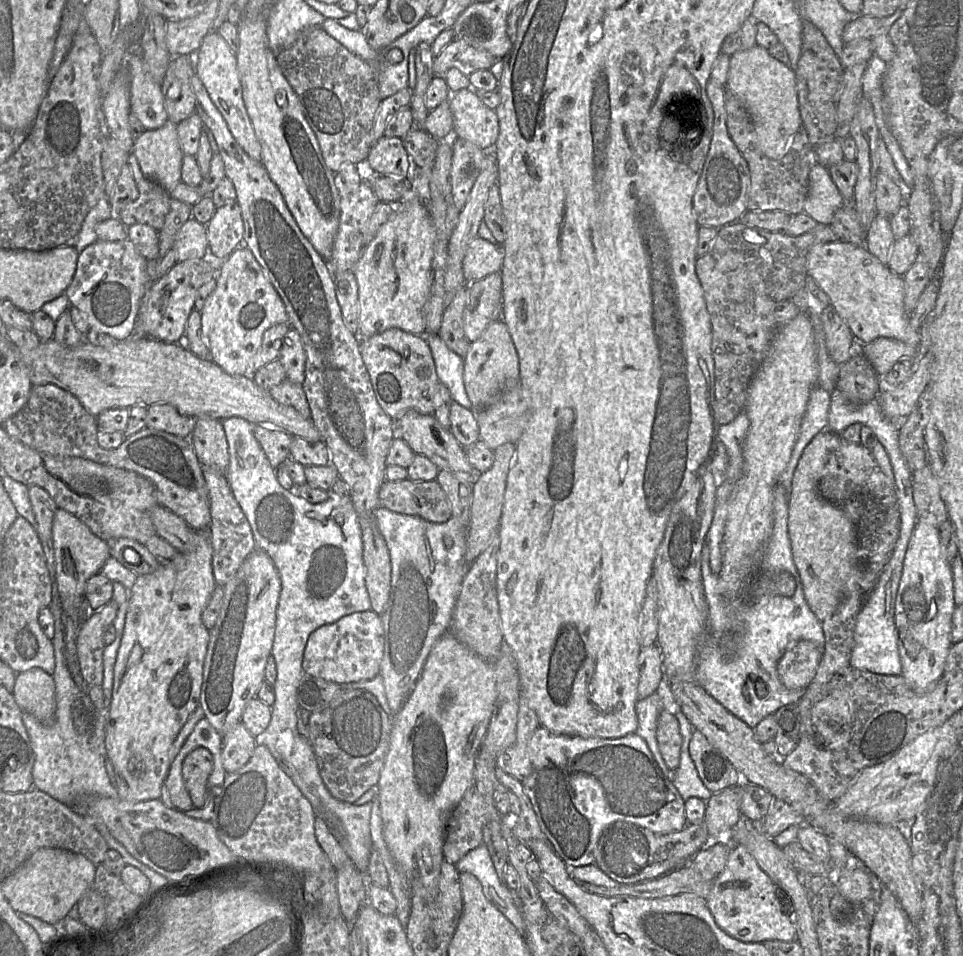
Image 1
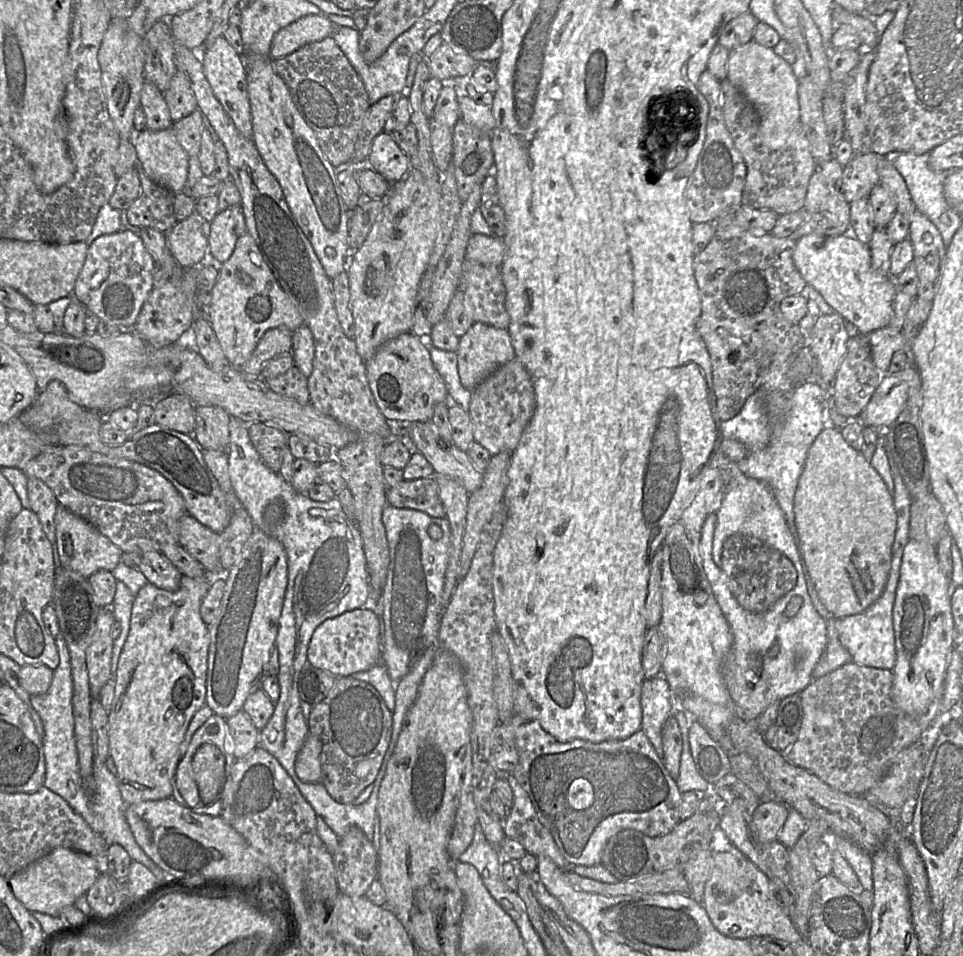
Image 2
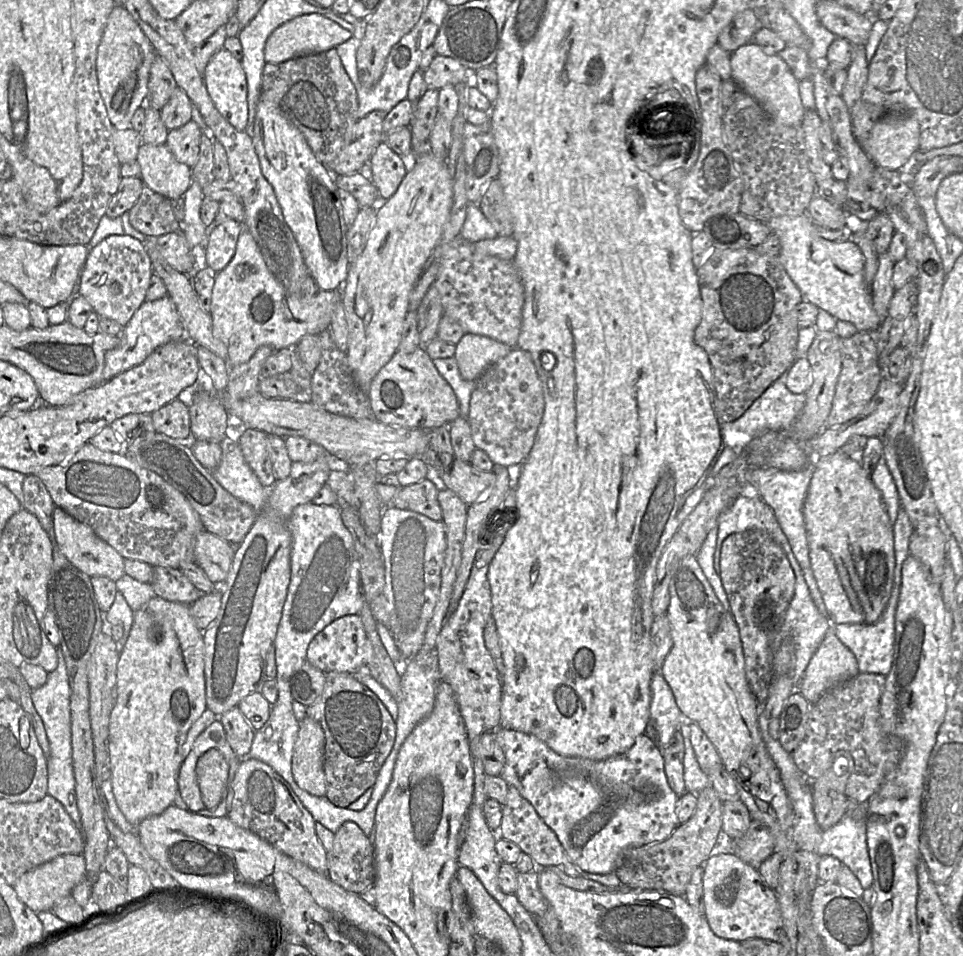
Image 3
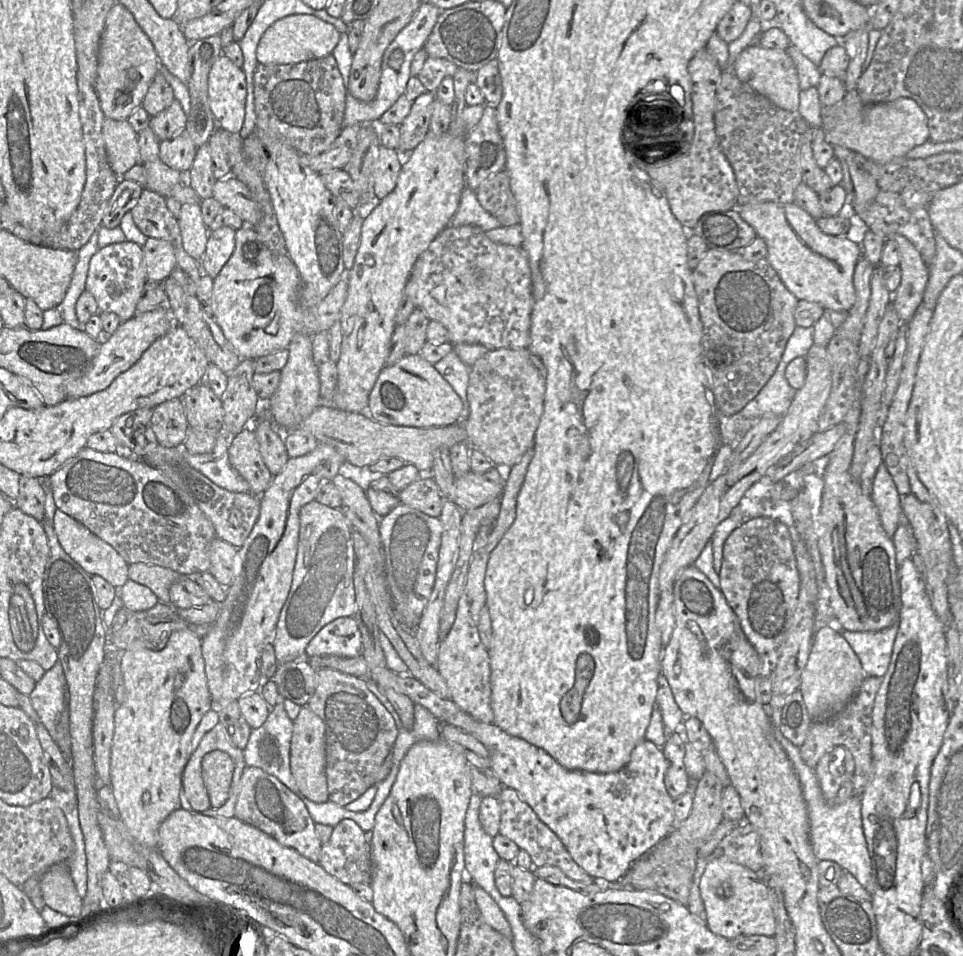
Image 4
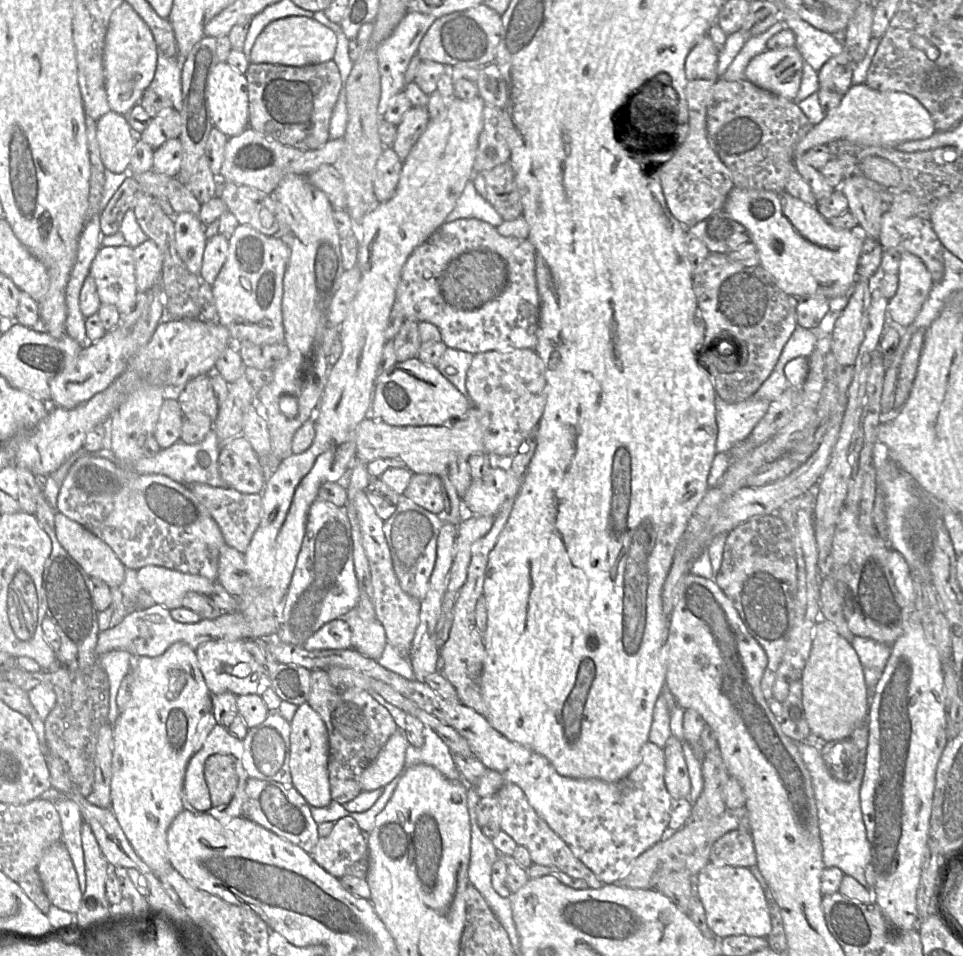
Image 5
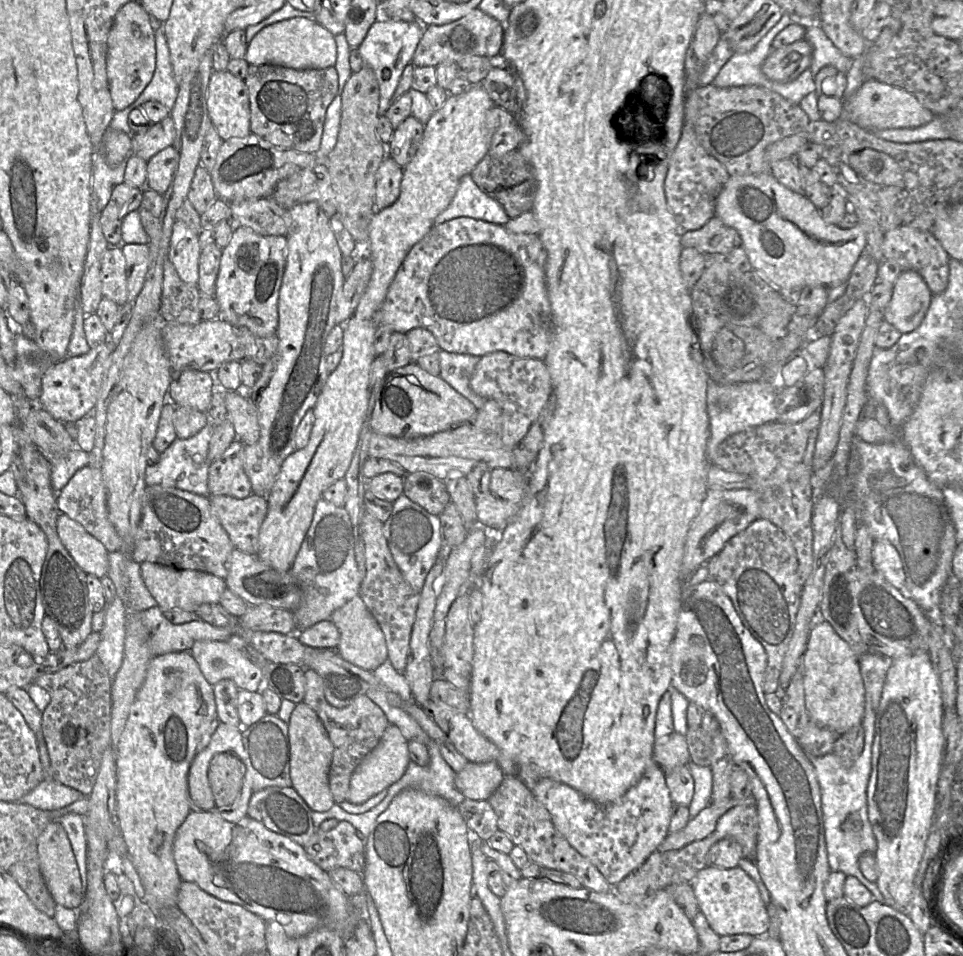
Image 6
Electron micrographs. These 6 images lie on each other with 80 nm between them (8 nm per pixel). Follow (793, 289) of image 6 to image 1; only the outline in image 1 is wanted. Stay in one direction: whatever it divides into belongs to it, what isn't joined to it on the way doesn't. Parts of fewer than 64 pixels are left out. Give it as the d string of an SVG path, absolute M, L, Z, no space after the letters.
M842 240L819 243L812 246L807 255L807 274L810 275L827 294L830 304L850 328L859 345L872 342L877 338L899 340L918 348L920 333L912 325L911 318L904 307L903 277L895 274L887 265L882 264L865 245L857 245Z

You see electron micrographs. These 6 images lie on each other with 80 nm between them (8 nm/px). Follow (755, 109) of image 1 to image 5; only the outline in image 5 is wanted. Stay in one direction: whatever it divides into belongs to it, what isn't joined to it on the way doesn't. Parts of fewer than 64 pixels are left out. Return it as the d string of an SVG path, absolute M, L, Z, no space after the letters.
M795 46L768 50L747 65L745 78L773 94L795 101L802 78L804 59Z

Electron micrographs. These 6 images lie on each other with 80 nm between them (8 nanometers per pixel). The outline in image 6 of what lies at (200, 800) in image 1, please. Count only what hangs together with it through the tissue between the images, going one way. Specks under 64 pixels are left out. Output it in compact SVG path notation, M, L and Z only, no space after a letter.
M221 752L211 758L207 777L215 806L233 804L241 790L244 774L244 763L232 753Z

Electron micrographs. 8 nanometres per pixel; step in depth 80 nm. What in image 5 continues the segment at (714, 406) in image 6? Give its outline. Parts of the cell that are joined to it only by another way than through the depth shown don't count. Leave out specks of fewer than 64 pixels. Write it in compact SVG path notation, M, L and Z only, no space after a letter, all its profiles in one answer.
M715 394L718 426L717 453L727 452L739 441L746 439L767 413L770 402L752 396L738 403L727 403Z

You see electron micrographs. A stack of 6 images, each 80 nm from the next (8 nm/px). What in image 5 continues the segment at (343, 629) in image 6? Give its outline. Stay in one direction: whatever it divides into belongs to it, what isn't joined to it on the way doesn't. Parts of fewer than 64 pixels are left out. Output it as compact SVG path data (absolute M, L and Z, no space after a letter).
M358 605L348 611L342 619L351 630L352 648L368 658L378 660L387 643L380 621L377 618L370 619Z

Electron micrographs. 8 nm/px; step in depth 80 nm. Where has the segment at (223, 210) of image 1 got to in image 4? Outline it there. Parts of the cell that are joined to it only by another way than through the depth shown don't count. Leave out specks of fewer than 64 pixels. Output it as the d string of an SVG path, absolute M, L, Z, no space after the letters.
M222 226L209 234L200 267L213 280L234 252L235 233L233 228Z

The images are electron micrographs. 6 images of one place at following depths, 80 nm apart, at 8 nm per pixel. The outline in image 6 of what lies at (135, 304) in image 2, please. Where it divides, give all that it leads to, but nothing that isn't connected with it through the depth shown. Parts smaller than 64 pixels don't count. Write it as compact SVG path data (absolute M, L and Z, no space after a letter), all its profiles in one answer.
M109 246L101 258L102 295L117 305L128 302L126 259L121 246Z

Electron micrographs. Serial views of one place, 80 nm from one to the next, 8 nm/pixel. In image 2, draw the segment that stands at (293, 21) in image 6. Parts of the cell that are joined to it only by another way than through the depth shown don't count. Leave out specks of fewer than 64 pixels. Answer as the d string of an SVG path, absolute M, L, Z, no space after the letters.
M307 15L279 30L270 47L271 59L283 58L303 46L330 37L336 26L325 15Z

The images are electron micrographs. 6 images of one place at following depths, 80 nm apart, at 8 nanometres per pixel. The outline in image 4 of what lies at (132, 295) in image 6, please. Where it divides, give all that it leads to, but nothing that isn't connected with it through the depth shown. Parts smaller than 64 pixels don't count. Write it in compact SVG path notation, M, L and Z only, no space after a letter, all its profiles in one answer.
M148 238L142 249L147 281L163 283L176 264L173 246L166 240Z

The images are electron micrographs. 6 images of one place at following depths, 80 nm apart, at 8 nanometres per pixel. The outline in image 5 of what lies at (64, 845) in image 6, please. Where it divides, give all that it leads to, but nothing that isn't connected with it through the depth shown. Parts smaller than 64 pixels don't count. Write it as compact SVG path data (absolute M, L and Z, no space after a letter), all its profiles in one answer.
M62 841L53 843L45 850L37 872L51 904L76 914L82 893L73 862Z

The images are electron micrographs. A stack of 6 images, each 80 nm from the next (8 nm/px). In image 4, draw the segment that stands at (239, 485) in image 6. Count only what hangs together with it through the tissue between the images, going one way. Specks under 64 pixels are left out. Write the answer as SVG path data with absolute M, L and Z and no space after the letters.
M242 430L232 439L228 458L231 466L248 482L250 493L261 496L273 475L262 459L254 430Z

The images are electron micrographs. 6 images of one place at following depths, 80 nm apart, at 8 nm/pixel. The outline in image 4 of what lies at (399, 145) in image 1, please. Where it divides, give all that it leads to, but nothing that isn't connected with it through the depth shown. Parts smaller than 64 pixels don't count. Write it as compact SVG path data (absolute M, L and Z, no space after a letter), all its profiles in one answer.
M380 146L372 169L374 191L379 199L382 200L395 189L402 159L402 153Z

